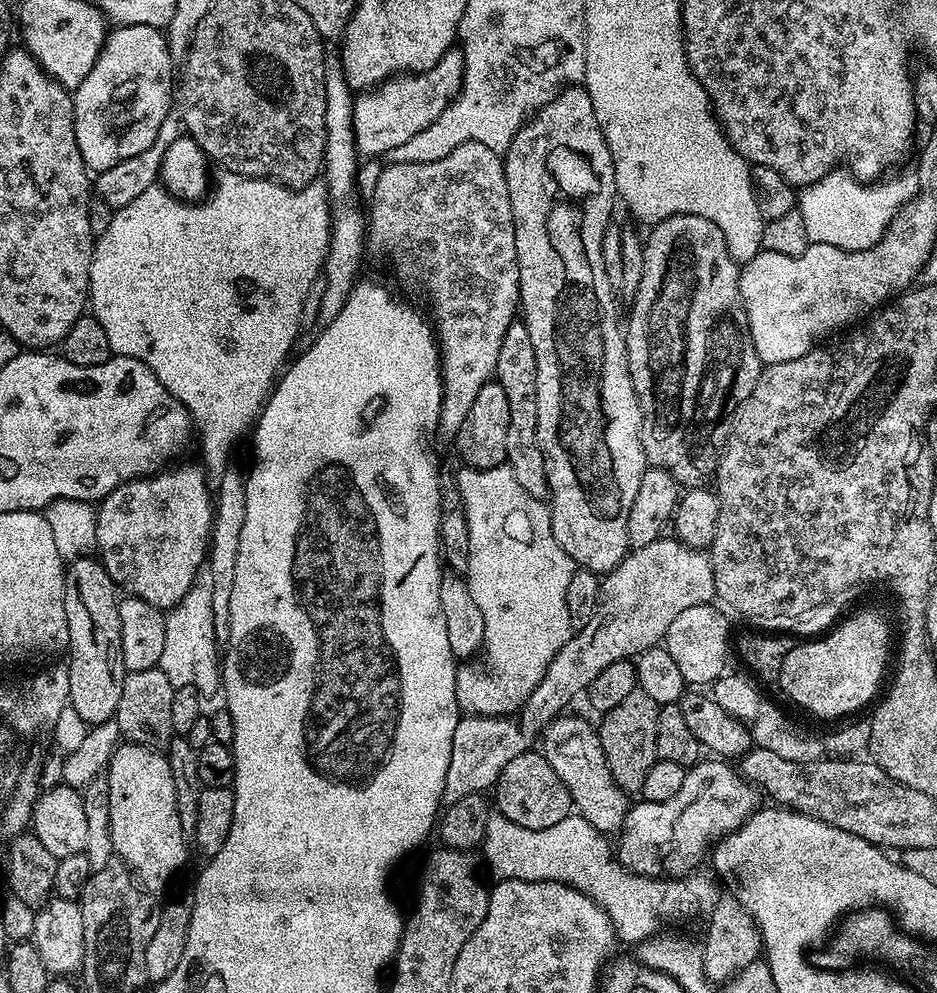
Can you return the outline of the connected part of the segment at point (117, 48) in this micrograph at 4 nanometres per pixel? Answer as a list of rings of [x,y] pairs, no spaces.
[[[126,24],[113,27],[105,35],[104,45],[90,74],[82,78],[72,96],[72,121],[78,150],[93,173],[102,173],[110,166],[118,166],[118,162],[126,162],[126,158],[134,158],[134,154],[142,154],[142,150],[158,138],[158,130],[162,130],[162,122],[170,114],[168,107],[174,104],[172,63],[174,57],[168,50],[165,33],[159,28]]]

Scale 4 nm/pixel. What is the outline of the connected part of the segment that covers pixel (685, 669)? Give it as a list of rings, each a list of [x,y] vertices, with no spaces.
[[[710,603],[682,610],[682,614],[678,614],[674,622],[670,622],[670,630],[663,638],[662,644],[681,670],[685,685],[708,686],[725,675],[724,663],[728,660],[728,648],[730,652],[728,620],[716,607],[715,603]]]

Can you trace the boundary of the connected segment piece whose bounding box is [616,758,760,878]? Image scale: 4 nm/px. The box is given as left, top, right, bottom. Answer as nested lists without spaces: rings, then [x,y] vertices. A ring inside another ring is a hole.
[[[706,758],[685,771],[682,789],[666,802],[638,801],[629,809],[616,853],[625,867],[652,877],[680,878],[719,839],[738,829],[759,807],[759,791],[727,761]]]

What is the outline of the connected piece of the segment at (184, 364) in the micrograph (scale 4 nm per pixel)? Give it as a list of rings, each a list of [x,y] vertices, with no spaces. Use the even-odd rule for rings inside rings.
[[[237,172],[215,173],[210,195],[199,202],[185,202],[164,189],[159,183],[150,185],[134,202],[115,209],[110,218],[110,226],[101,236],[95,237],[92,249],[92,265],[88,279],[88,299],[91,315],[106,330],[113,353],[129,356],[143,362],[151,372],[166,386],[166,390],[180,397],[184,408],[192,416],[198,429],[200,440],[204,443],[204,460],[202,464],[209,473],[219,474],[229,467],[228,455],[232,447],[255,425],[260,409],[266,397],[274,387],[278,373],[285,367],[288,354],[300,332],[300,319],[304,316],[304,303],[312,292],[312,283],[322,276],[324,260],[328,257],[328,243],[332,233],[332,214],[330,197],[323,183],[313,182],[305,188],[288,188],[284,184],[258,176],[239,176]]]

